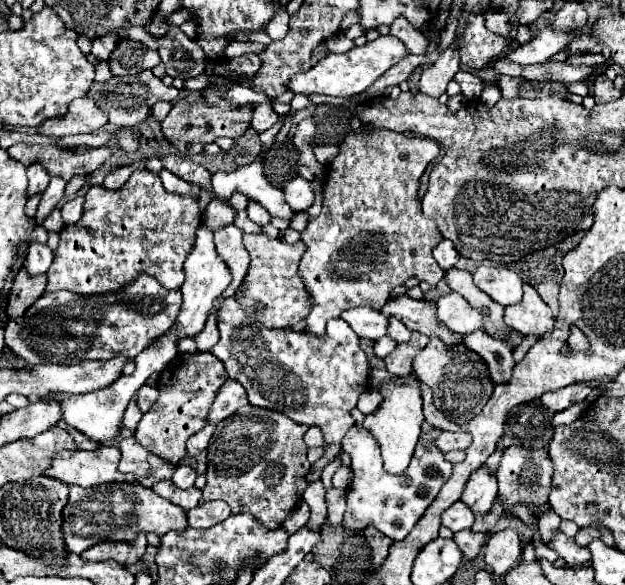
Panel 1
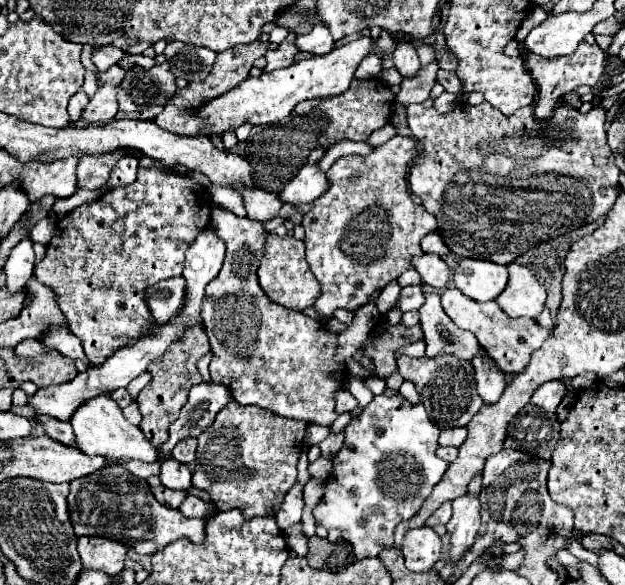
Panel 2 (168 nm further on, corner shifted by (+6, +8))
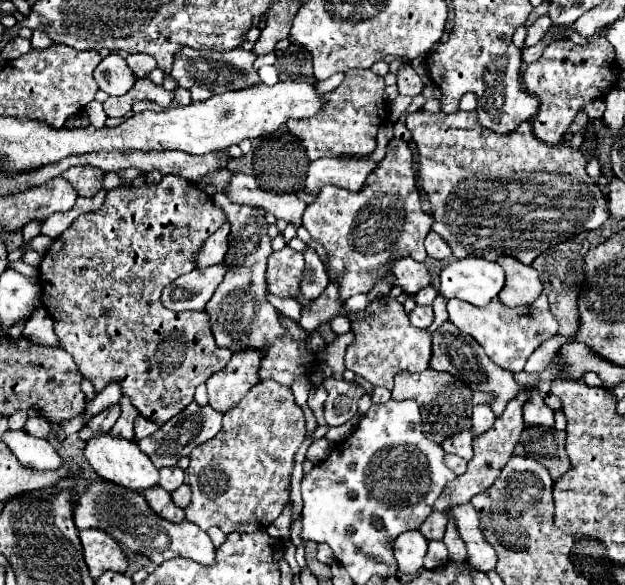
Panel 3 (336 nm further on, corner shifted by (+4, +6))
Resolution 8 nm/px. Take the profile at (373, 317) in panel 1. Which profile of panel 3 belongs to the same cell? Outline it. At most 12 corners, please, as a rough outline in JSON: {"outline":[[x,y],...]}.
{"outline":[[425,286],[415,294],[419,306],[429,306],[439,294],[437,286]]}

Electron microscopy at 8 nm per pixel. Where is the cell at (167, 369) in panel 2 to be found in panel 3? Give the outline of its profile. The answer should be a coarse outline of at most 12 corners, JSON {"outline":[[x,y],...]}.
{"outline":[[183,176],[107,192],[41,302],[95,392],[163,426],[225,368],[161,290],[227,216]]}

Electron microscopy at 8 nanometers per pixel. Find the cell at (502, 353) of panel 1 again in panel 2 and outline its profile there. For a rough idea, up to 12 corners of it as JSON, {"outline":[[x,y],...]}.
{"outline":[[485,348],[475,356],[477,392],[485,404],[499,400],[505,372]]}

